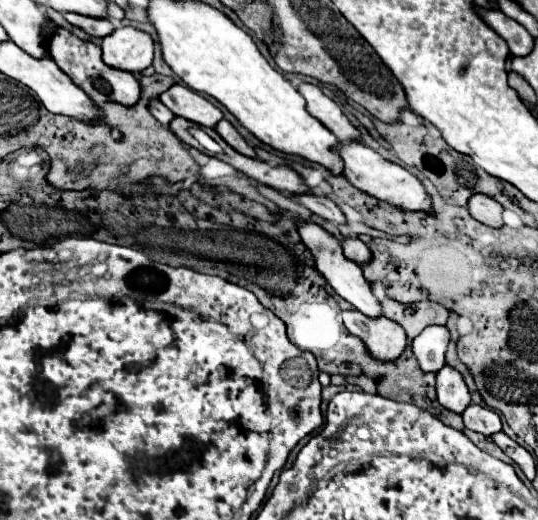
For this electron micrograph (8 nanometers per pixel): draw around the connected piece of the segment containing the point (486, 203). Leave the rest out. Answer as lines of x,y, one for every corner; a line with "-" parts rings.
471,196
469,198
469,212
471,216
475,216
475,220
493,226
493,228
501,228
503,226
503,206
499,202
495,202
489,196

